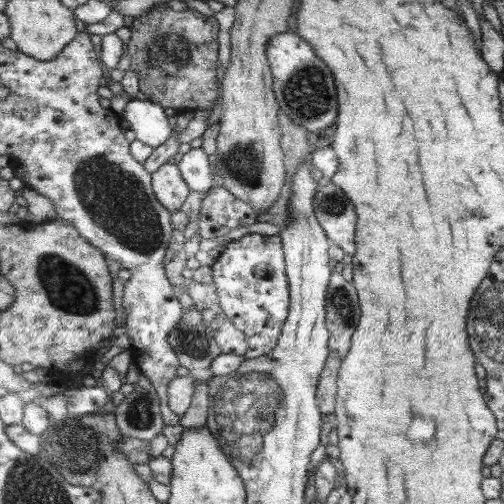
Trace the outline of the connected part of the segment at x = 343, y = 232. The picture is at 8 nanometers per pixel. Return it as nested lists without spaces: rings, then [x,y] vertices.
[[[328,183],[325,186],[317,186],[313,194],[313,209],[316,220],[319,222],[330,244],[337,246],[344,254],[353,255],[355,250],[356,220],[353,214],[352,201],[345,193],[337,188],[337,185]]]

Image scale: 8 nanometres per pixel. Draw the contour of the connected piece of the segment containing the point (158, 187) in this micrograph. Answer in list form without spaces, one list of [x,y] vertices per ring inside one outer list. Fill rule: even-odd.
[[[176,162],[165,163],[152,173],[153,192],[156,193],[156,199],[165,209],[169,209],[169,212],[177,212],[187,198],[187,194],[190,193],[190,189],[188,184],[185,184]]]

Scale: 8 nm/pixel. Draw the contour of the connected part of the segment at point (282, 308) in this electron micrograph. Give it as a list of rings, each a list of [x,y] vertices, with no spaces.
[[[245,234],[224,246],[225,250],[210,266],[212,284],[221,310],[229,322],[245,336],[247,351],[243,358],[257,360],[276,347],[291,302],[280,238],[277,235]]]

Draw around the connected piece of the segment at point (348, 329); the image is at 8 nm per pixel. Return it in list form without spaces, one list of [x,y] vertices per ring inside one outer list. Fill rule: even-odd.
[[[332,272],[327,287],[328,353],[337,353],[339,359],[347,355],[357,318],[360,312],[355,288],[341,274]]]

